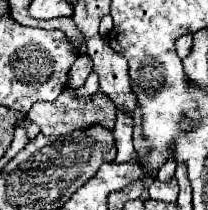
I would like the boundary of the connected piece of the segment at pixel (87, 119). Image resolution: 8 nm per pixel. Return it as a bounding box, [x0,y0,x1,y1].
[27,92,117,136]

